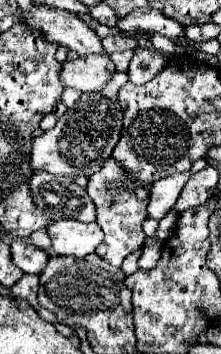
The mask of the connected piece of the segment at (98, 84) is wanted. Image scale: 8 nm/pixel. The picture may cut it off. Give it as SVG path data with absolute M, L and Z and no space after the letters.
M108 53L86 55L76 61L66 61L62 65L60 81L64 87L72 87L80 93L98 93L114 75L114 63L110 63Z

